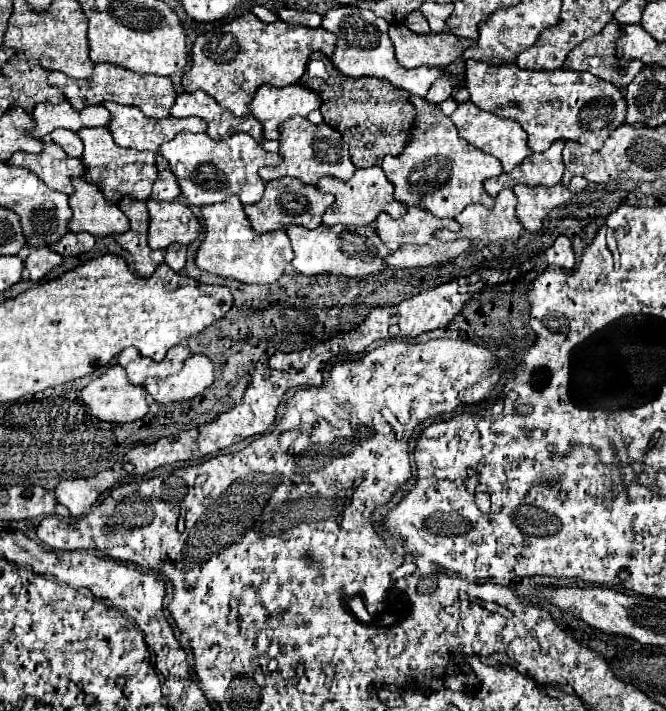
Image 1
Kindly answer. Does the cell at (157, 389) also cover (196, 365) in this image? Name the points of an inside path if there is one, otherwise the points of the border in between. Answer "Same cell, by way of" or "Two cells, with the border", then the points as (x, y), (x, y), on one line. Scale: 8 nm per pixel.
Same cell, by way of (173, 380)

